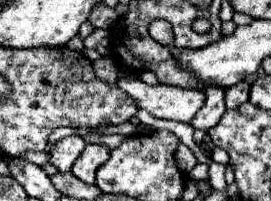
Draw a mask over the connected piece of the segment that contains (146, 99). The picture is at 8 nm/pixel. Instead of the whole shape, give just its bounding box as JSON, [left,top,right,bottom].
[117,75,205,123]

